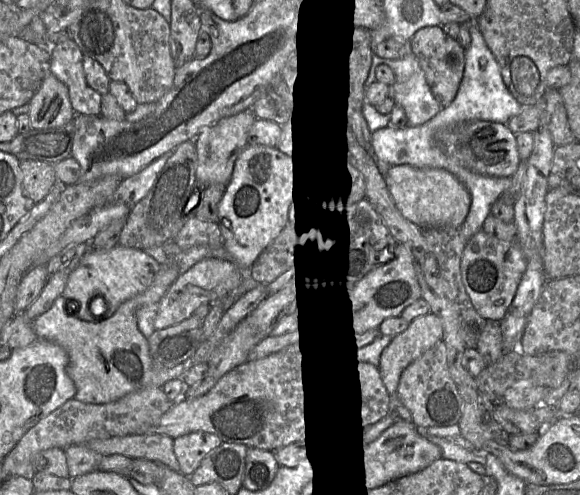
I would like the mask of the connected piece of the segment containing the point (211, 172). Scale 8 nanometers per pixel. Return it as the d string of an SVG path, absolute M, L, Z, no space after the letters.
M248 109L216 122L194 138L198 158L197 181L205 185L228 184L236 159L248 145L249 131L256 118L253 110Z

